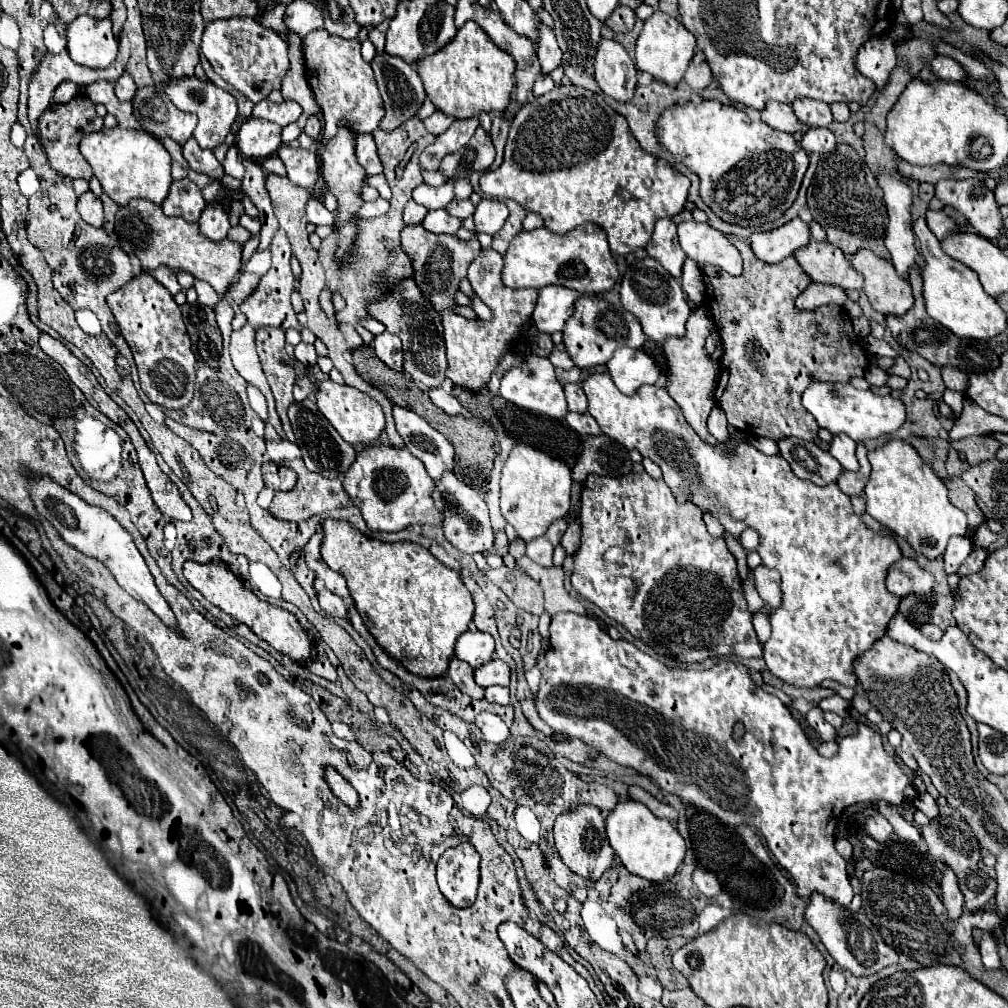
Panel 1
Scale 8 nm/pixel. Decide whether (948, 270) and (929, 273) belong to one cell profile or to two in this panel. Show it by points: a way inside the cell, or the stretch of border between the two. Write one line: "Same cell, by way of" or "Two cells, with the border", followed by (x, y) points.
Same cell, by way of (940, 276)

